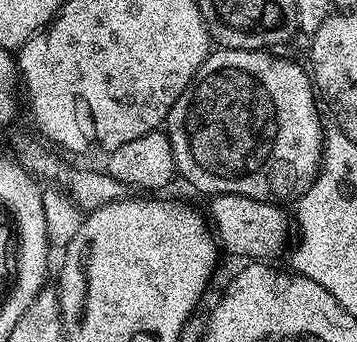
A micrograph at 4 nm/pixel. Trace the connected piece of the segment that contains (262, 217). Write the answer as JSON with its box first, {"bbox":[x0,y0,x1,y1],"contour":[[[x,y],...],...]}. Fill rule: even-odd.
{"bbox":[210,193,293,259],"contour":[[[217,193],[210,198],[211,217],[214,236],[218,244],[223,245],[231,253],[236,253],[243,259],[275,259],[283,248],[286,250],[287,232],[292,232],[293,225],[289,220],[289,213],[278,209],[278,204],[269,201],[258,201],[245,195],[232,193]],[[288,221],[288,222],[287,222]],[[215,224],[215,225],[214,225]],[[287,245],[287,246],[286,246]]]}

